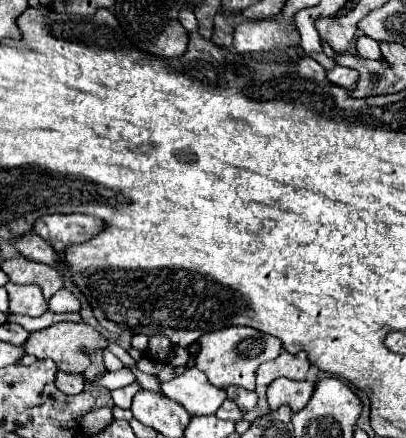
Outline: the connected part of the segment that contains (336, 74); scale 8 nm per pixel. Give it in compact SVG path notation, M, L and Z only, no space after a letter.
M334 67L332 71L328 71L328 79L340 87L346 87L350 89L352 85L356 85L358 81L358 73L354 69L348 69L348 67Z

